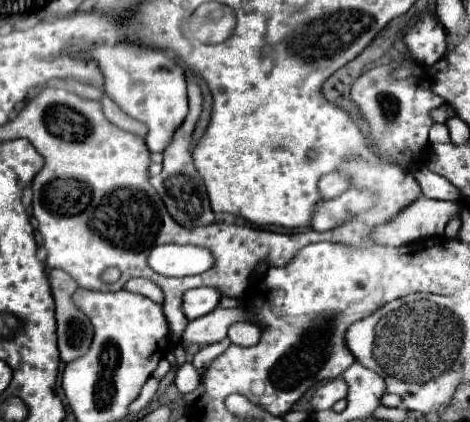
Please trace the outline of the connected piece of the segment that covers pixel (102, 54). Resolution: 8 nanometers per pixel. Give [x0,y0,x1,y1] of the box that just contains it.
[88,44,188,152]

